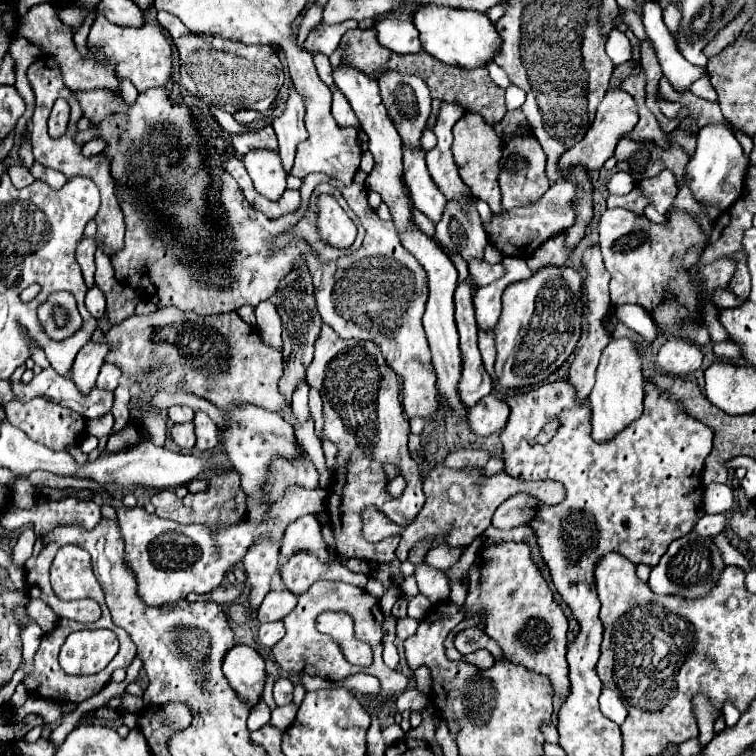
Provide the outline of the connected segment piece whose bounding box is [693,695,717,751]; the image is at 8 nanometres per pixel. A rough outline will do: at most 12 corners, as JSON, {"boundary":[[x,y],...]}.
{"boundary":[[705,695],[693,699],[701,751],[713,739],[717,711]]}

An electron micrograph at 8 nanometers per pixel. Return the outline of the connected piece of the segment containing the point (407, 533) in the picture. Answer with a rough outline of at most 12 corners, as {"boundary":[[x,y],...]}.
{"boundary":[[441,465],[423,477],[427,501],[401,529],[397,557],[421,539],[471,545],[511,495],[563,501],[553,481],[517,481]]}

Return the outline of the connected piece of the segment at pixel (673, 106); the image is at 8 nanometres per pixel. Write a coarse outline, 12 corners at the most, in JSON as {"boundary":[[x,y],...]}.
{"boundary":[[659,95],[661,113],[667,119],[677,119],[681,105],[679,103],[665,103],[665,99]]}

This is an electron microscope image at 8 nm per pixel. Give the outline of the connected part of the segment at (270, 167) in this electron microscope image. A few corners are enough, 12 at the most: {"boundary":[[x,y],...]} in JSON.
{"boundary":[[277,151],[243,157],[255,189],[279,201],[287,173]]}

